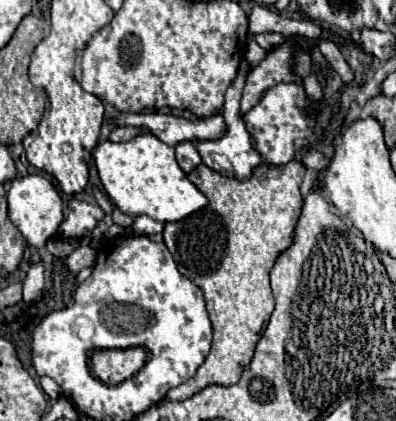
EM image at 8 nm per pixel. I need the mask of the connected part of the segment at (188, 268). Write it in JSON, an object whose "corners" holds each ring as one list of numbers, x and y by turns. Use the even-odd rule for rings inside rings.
{"corners":[[291,161,285,167,261,163,249,179,237,181,201,163,187,175,209,199,205,211,211,213,205,219,165,223,163,241,179,271,205,295,213,323,213,345,197,373,167,393,169,401,185,401,189,395,213,383,233,385,249,365,261,331,273,313,269,271,277,255,293,241,293,231,301,215,301,183,305,171,299,161]]}

